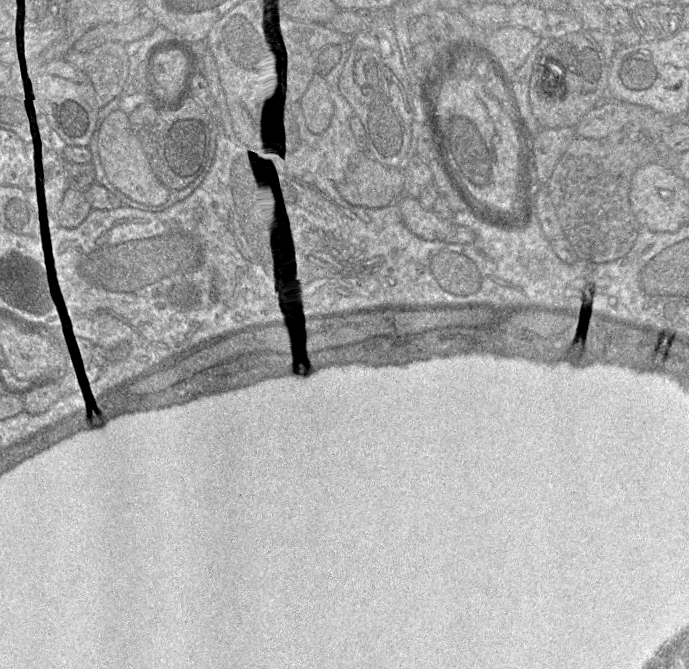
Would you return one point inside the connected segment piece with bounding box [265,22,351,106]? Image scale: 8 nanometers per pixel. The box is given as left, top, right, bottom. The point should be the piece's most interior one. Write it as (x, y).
(295, 47)

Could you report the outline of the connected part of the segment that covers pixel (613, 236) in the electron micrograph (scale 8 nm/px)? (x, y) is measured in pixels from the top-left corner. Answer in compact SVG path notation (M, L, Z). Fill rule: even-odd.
M618 131L602 139L572 140L546 185L565 237L579 259L605 263L620 259L631 250L641 227L630 206L631 179L639 167L648 163L661 163L661 156L645 132Z

